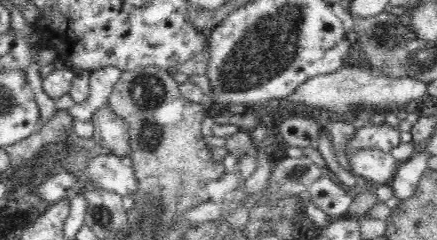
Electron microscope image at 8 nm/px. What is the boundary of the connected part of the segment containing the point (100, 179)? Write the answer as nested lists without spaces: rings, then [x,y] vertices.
[[[100,154],[87,161],[85,183],[112,191],[122,197],[133,197],[138,191],[138,178],[129,161],[117,155]]]

